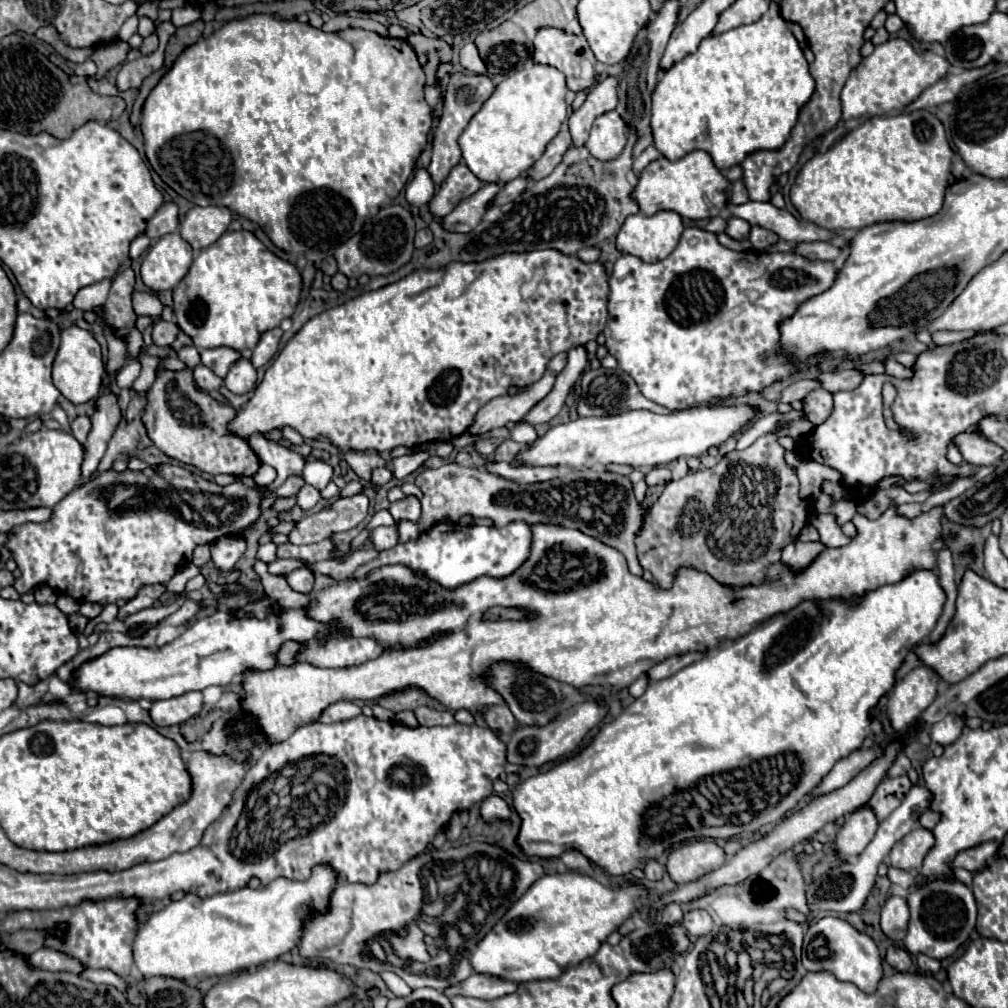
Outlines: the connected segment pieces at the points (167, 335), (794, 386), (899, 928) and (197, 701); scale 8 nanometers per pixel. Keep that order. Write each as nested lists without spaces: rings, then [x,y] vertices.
[[[158,318],[152,330],[152,340],[156,346],[170,346],[178,334],[180,334],[180,328],[174,322],[166,322]]]
[[[804,378],[804,380],[796,380],[792,382],[788,388],[784,388],[782,396],[780,396],[780,402],[794,402],[794,400],[802,400],[810,390],[818,388],[818,382],[816,380],[810,380],[810,378]]]
[[[890,896],[882,908],[882,932],[894,940],[900,942],[908,930],[908,920],[910,920],[910,908],[904,898],[900,896]]]
[[[188,692],[184,696],[152,702],[150,716],[156,726],[174,726],[174,724],[182,724],[188,718],[192,718],[194,714],[198,714],[200,708],[202,708],[202,694]]]

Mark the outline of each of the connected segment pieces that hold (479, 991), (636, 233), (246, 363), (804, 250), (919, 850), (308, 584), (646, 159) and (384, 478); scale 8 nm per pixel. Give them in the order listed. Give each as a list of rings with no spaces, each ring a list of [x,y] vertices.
[[[472,974],[460,986],[446,988],[444,994],[448,994],[448,996],[464,994],[464,996],[480,998],[480,1000],[496,1000],[496,998],[502,998],[516,990],[518,990],[518,986],[514,982],[504,982],[500,978],[488,978],[484,974]]]
[[[662,210],[654,216],[628,216],[616,236],[616,248],[622,254],[632,254],[642,262],[664,260],[676,248],[682,234],[682,218],[674,212]]]
[[[240,358],[228,372],[228,376],[224,378],[226,388],[234,394],[248,394],[254,390],[256,386],[256,370],[252,366],[250,360]]]
[[[802,242],[796,244],[796,254],[802,254],[810,260],[838,260],[840,256],[840,248],[836,248],[830,242]]]
[[[916,828],[908,832],[900,842],[894,844],[890,850],[890,866],[900,868],[900,870],[920,870],[924,856],[930,852],[934,846],[934,836],[926,828]]]
[[[294,570],[292,572],[292,590],[300,594],[310,594],[314,588],[314,574],[310,570]]]
[[[648,146],[648,148],[634,160],[634,164],[632,164],[632,172],[634,172],[634,176],[640,178],[642,170],[644,170],[650,162],[654,162],[656,158],[660,158],[660,152],[658,152],[654,146]]]
[[[376,468],[374,472],[372,472],[372,484],[374,486],[384,486],[384,484],[388,484],[392,480],[392,472],[388,470],[388,468]]]

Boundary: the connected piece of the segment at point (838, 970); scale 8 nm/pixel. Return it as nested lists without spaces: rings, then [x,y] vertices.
[[[826,916],[804,926],[802,966],[810,972],[832,972],[838,980],[852,982],[864,992],[874,992],[878,980],[882,978],[882,958],[874,940],[836,916]]]

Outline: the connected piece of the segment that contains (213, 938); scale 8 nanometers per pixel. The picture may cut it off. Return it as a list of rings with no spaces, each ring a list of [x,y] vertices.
[[[316,866],[312,876],[306,882],[294,882],[286,878],[276,878],[264,888],[240,888],[236,892],[216,894],[212,898],[198,898],[194,894],[186,894],[182,900],[164,906],[162,910],[150,914],[150,918],[138,928],[136,938],[132,942],[134,964],[142,972],[144,978],[176,978],[190,982],[194,978],[208,976],[226,976],[238,970],[262,966],[268,960],[276,960],[280,954],[292,950],[302,934],[302,922],[308,918],[310,908],[316,912],[324,912],[330,892],[336,882],[336,872],[330,866]]]

